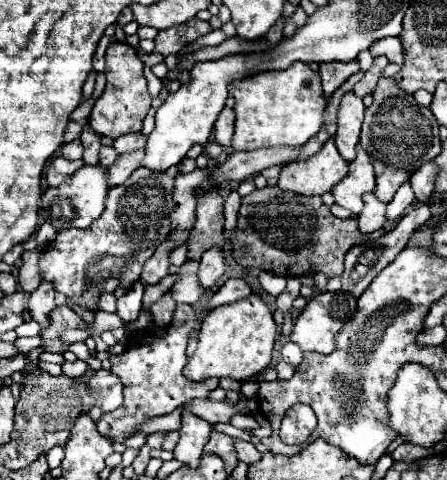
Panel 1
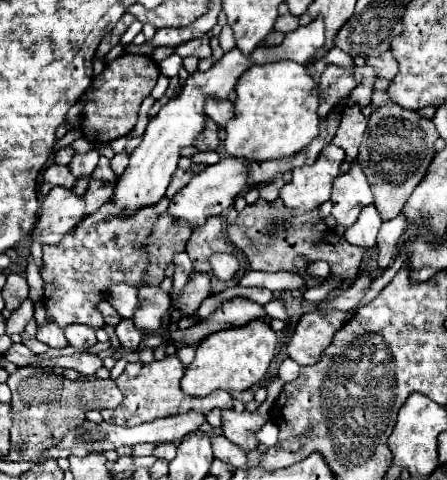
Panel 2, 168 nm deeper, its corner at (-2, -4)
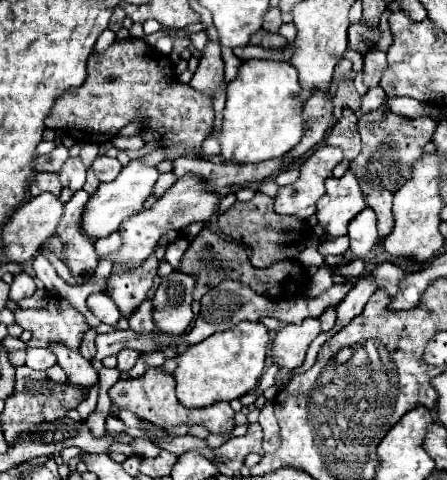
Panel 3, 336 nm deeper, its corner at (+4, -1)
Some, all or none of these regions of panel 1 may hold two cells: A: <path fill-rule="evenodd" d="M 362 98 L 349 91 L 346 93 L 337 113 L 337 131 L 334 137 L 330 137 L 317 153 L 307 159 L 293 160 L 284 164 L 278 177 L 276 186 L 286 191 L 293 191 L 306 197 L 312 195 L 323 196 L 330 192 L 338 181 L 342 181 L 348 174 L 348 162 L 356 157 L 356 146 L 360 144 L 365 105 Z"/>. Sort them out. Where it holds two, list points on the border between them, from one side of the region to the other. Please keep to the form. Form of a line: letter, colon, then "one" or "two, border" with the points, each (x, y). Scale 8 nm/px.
A: two, border (334, 137), (335, 146), (339, 154), (347, 162)

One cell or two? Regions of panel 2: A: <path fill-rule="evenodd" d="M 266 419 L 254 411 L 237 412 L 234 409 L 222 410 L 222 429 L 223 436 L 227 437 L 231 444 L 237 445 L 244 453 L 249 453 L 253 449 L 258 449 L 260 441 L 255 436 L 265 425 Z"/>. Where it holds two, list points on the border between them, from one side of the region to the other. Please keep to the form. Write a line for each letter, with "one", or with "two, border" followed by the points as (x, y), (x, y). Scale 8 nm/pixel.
A: one

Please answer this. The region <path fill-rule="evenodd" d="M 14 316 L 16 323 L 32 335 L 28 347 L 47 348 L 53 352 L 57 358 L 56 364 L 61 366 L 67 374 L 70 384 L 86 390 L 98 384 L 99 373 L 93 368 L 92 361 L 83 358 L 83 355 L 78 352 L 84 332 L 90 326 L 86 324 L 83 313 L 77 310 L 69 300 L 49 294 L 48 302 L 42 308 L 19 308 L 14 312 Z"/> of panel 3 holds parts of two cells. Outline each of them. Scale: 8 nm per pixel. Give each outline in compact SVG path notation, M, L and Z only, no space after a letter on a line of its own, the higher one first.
M49 294L48 302L42 308L22 309L14 312L16 323L32 335L28 347L46 348L49 343L58 343L68 346L69 349L78 350L84 332L90 328L86 324L86 318L77 310L69 300Z
M49 343L46 348L53 352L57 358L56 364L67 374L70 384L86 390L98 384L99 373L93 368L92 361L83 358L78 350L58 343Z

